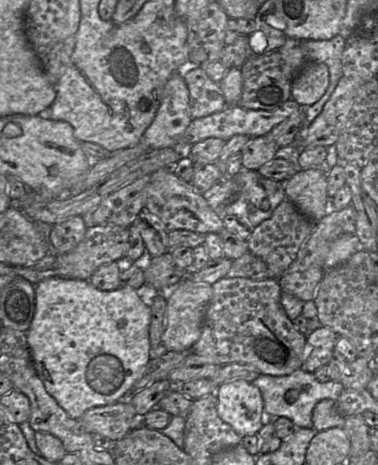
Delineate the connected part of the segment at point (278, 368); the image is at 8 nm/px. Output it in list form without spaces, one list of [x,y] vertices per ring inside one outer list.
[[[224,277],[212,285],[212,298],[206,308],[204,320],[202,324],[202,332],[199,340],[194,344],[192,352],[203,357],[206,362],[225,365],[230,363],[240,363],[255,367],[260,374],[272,376],[284,376],[293,373],[302,367],[306,355],[306,339],[307,337],[295,329],[293,321],[291,321],[285,313],[281,304],[281,287],[278,279],[266,278],[264,280],[251,280],[248,278],[228,278]]]

